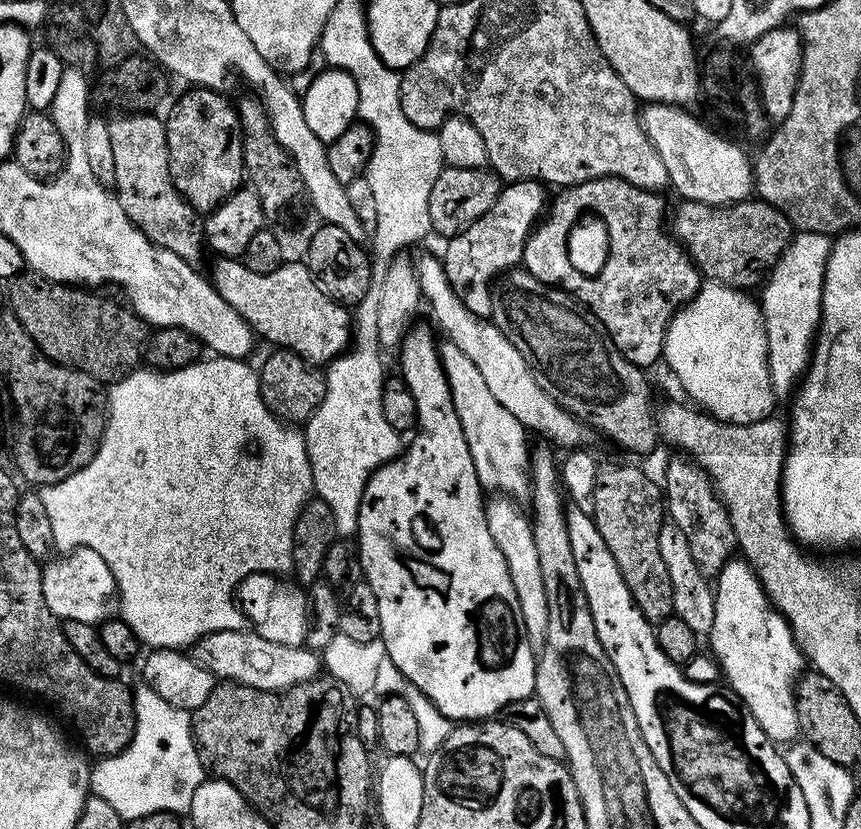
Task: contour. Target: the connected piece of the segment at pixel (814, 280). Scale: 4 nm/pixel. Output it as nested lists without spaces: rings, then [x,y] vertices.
[[[797,231],[789,239],[787,250],[780,256],[780,261],[772,265],[759,289],[758,303],[764,316],[768,339],[768,369],[772,389],[776,391],[777,397],[787,397],[794,388],[792,380],[799,381],[808,371],[812,345],[820,326],[824,275],[832,241],[833,237],[817,232]]]

